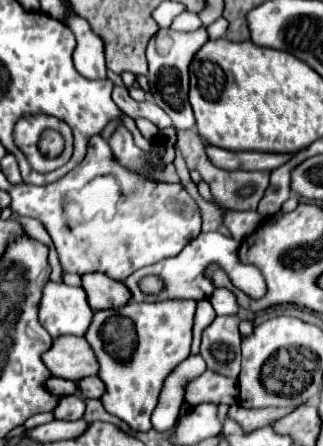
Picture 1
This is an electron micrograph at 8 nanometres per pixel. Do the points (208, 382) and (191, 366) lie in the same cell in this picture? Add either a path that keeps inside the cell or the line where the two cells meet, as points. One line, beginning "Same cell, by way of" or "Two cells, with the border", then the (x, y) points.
Two cells, with the border (185, 401), (186, 387), (194, 379), (197, 379), (200, 375), (202, 375), (202, 373), (204, 373), (204, 371), (207, 370)

